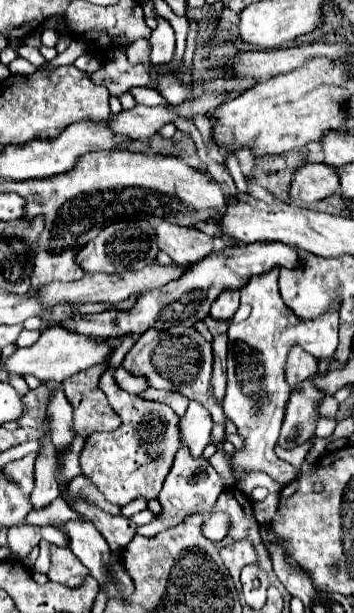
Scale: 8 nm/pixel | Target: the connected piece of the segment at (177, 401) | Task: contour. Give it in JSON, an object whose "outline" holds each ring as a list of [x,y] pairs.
{"outline":[[[150,388],[148,392],[140,394],[142,398],[146,400],[156,400],[156,402],[164,402],[168,404],[178,416],[184,416],[186,414],[186,408],[188,408],[188,398],[182,396],[180,392],[172,392],[172,390],[154,390]]]}

